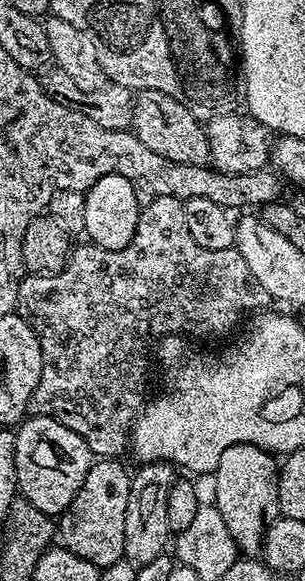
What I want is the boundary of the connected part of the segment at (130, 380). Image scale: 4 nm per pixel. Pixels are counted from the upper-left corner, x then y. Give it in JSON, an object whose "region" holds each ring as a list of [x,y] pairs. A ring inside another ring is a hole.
{"region":[[[155,197],[149,198],[150,202],[141,206],[138,215],[138,226],[136,231],[132,235],[132,239],[124,247],[119,249],[105,249],[99,245],[93,243],[85,243],[86,245],[75,244],[70,250],[70,257],[66,261],[66,266],[61,269],[58,273],[35,273],[33,275],[23,276],[22,280],[18,283],[18,304],[16,306],[17,312],[21,313],[23,317],[29,319],[36,331],[38,336],[38,342],[40,343],[40,351],[42,352],[42,370],[40,371],[40,383],[36,387],[36,391],[32,395],[30,400],[29,412],[35,417],[51,417],[56,419],[60,423],[64,423],[64,427],[68,427],[72,431],[76,431],[76,435],[80,435],[84,439],[84,443],[88,443],[88,447],[94,452],[95,458],[98,459],[118,459],[123,455],[122,452],[127,452],[128,446],[130,445],[130,430],[134,428],[134,421],[138,417],[139,413],[142,412],[144,406],[147,404],[148,396],[146,397],[146,372],[150,369],[150,340],[153,337],[165,338],[167,335],[187,335],[191,333],[194,337],[226,337],[238,324],[241,326],[243,322],[247,320],[248,315],[253,315],[259,311],[267,308],[266,304],[271,304],[272,299],[268,295],[268,291],[264,291],[264,287],[260,287],[260,283],[256,283],[256,279],[252,275],[252,271],[248,271],[248,263],[244,263],[244,255],[240,255],[240,251],[237,247],[232,249],[225,249],[224,251],[208,251],[208,247],[200,247],[200,243],[196,243],[196,239],[192,239],[192,234],[188,232],[188,222],[184,215],[184,207],[186,206],[185,201],[176,199],[175,197]]]}

